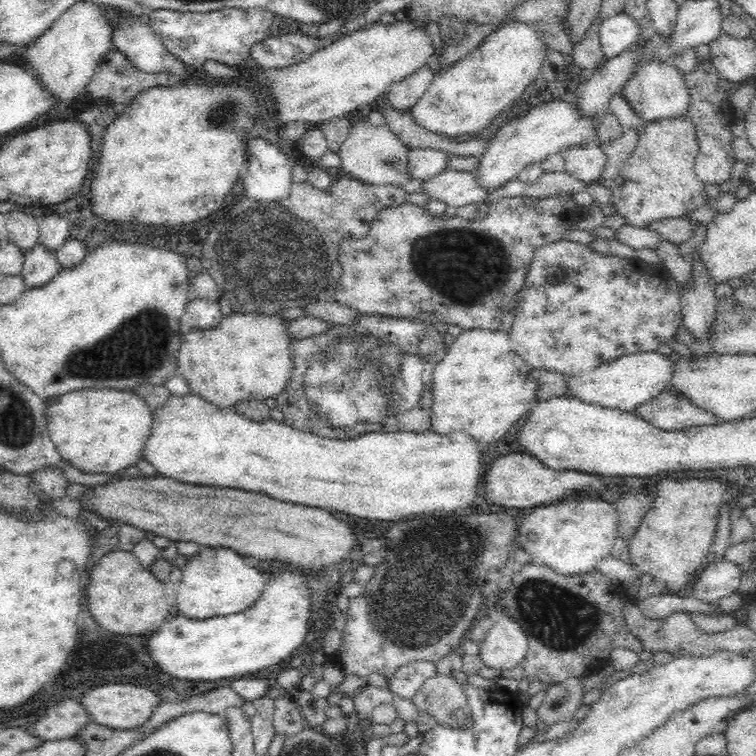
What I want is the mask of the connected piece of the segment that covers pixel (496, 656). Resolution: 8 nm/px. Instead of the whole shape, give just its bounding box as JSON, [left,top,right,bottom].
[479,613,528,670]

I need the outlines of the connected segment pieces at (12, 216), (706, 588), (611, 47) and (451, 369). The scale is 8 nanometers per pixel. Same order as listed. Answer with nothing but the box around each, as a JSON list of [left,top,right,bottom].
[[5,211,39,252],[691,558,747,603],[597,12,636,58],[427,331,535,444]]

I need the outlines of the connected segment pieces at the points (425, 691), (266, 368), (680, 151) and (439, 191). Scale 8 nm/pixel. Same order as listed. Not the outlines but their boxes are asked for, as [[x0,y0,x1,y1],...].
[[410,674,468,728],[174,313,290,412],[595,112,710,227],[418,168,485,209]]

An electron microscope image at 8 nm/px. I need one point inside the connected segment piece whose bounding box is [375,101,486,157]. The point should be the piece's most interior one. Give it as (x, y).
(401, 122)

